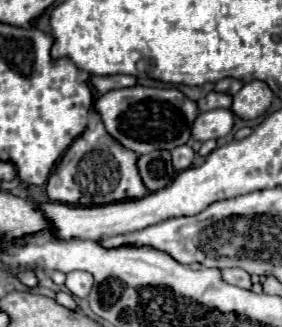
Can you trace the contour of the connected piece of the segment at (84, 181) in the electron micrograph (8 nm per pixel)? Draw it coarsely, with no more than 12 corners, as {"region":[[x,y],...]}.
{"region":[[104,123],[68,147],[48,197],[106,205],[146,195],[136,153]]}

